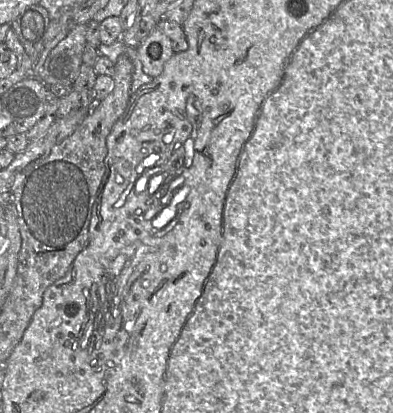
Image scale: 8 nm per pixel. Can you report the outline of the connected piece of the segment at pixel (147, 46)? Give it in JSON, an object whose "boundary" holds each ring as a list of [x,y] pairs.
{"boundary":[[[156,27],[136,48],[142,70],[152,78],[158,77],[164,64],[173,56],[172,40]]]}

